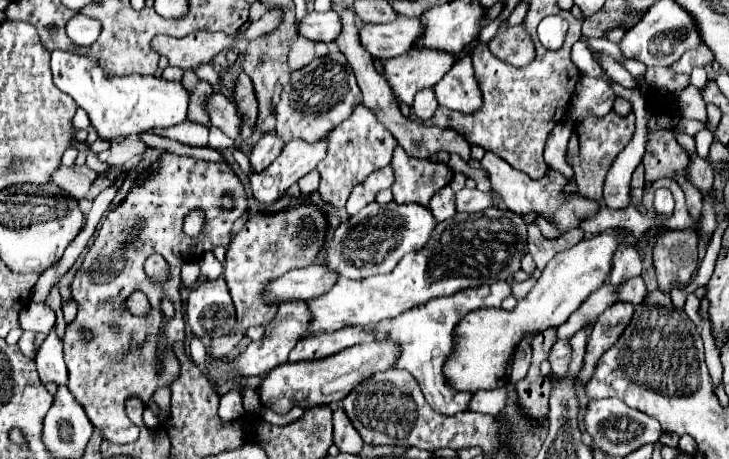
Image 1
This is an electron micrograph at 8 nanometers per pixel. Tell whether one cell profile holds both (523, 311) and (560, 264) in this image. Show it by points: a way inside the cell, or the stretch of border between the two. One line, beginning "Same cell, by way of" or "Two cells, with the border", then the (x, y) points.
Same cell, by way of (549, 294)

